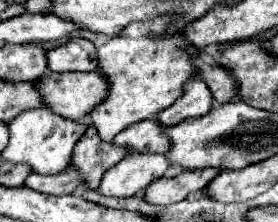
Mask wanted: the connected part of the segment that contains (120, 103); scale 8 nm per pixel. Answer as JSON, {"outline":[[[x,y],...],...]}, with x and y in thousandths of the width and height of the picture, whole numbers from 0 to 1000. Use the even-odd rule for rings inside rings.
{"outline":[[[504,95],[504,113],[460,113],[432,167],[353,212],[353,320],[388,347],[396,410],[381,455],[324,509],[317,554],[353,581],[374,635],[403,635],[460,563],[561,536],[576,500],[655,437],[662,383],[705,347],[705,302],[676,239],[719,230],[676,203],[655,140],[590,167],[590,95]]]}

